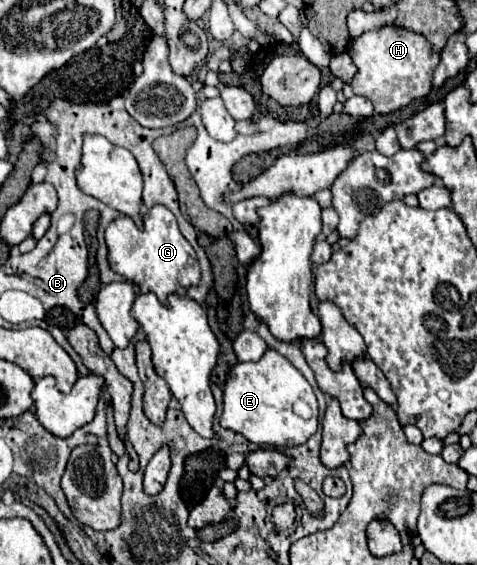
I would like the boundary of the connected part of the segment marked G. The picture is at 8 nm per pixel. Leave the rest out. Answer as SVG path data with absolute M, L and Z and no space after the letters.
M152 206L144 218L144 228L138 230L132 218L118 216L106 228L108 262L114 272L134 282L142 294L152 292L164 302L168 294L200 284L200 264L194 248L180 234L174 214L166 206Z

